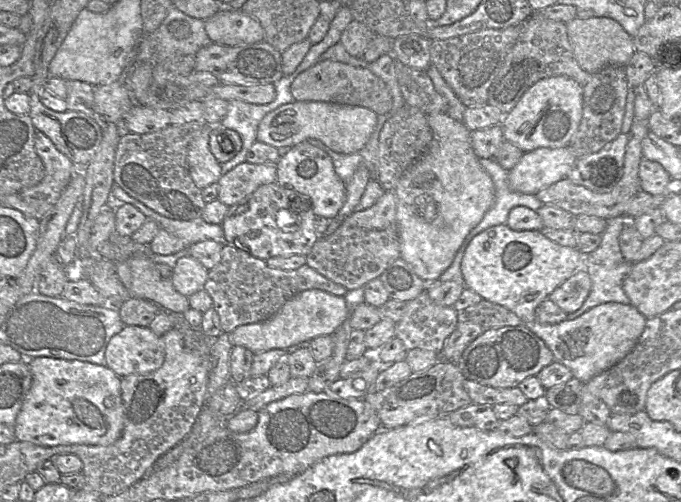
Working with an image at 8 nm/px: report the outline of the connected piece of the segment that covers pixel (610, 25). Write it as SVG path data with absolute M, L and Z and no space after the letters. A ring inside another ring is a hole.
M575 17L566 23L566 28L575 59L588 73L596 73L607 66L626 66L636 51L633 37L617 21L608 17Z

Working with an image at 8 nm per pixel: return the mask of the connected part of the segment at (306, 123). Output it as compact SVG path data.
M294 101L269 112L258 126L258 141L275 148L293 147L308 139L317 139L339 154L361 151L369 141L378 115L369 108L323 101Z

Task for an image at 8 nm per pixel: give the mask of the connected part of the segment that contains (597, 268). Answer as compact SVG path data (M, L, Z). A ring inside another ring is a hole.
M622 215L607 220L607 226L601 234L601 243L598 248L591 253L584 255L583 266L591 279L591 291L584 301L583 305L573 313L567 315L566 320L573 320L584 314L589 309L607 302L617 302L622 304L630 304L623 289L623 281L629 275L633 263L627 262L620 251L619 235L627 226L632 225L634 217Z

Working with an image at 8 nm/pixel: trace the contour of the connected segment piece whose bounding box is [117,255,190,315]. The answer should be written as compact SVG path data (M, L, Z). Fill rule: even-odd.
M133 255L117 264L117 275L131 297L151 301L174 315L190 308L188 297L177 292L171 278L163 278L147 255Z

